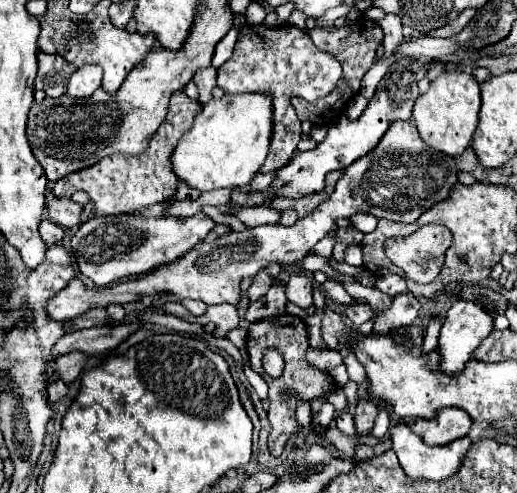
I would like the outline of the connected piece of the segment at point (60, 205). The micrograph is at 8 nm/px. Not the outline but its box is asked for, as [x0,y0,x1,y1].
[48,200,82,228]

